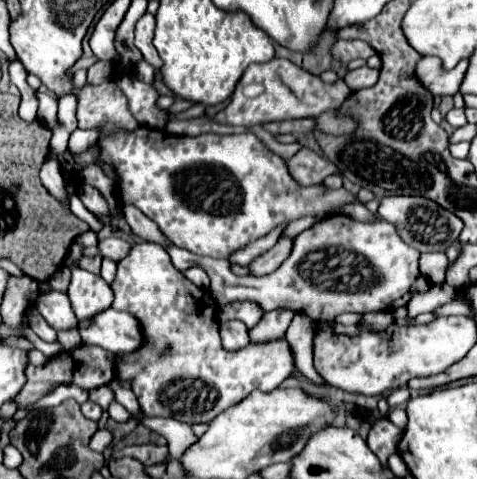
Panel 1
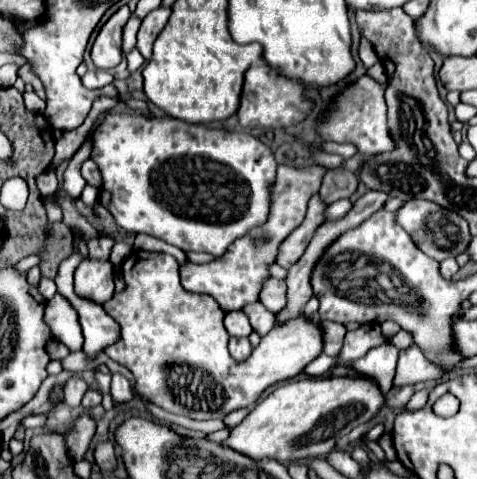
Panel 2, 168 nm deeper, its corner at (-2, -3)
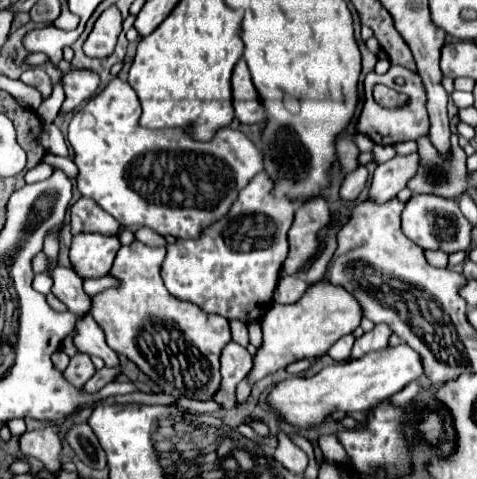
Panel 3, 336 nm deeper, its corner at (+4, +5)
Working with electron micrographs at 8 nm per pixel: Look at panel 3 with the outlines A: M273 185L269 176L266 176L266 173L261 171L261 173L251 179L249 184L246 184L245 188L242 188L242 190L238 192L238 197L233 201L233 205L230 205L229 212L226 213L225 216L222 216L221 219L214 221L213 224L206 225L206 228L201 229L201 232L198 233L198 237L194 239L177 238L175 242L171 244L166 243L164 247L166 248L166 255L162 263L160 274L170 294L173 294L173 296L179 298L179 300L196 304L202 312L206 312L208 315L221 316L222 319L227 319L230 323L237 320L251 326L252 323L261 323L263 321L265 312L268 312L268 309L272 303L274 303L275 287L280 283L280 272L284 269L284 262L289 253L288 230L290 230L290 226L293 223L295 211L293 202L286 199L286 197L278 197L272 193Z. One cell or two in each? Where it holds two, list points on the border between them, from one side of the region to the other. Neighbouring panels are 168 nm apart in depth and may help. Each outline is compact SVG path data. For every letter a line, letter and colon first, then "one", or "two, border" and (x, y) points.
A: one

